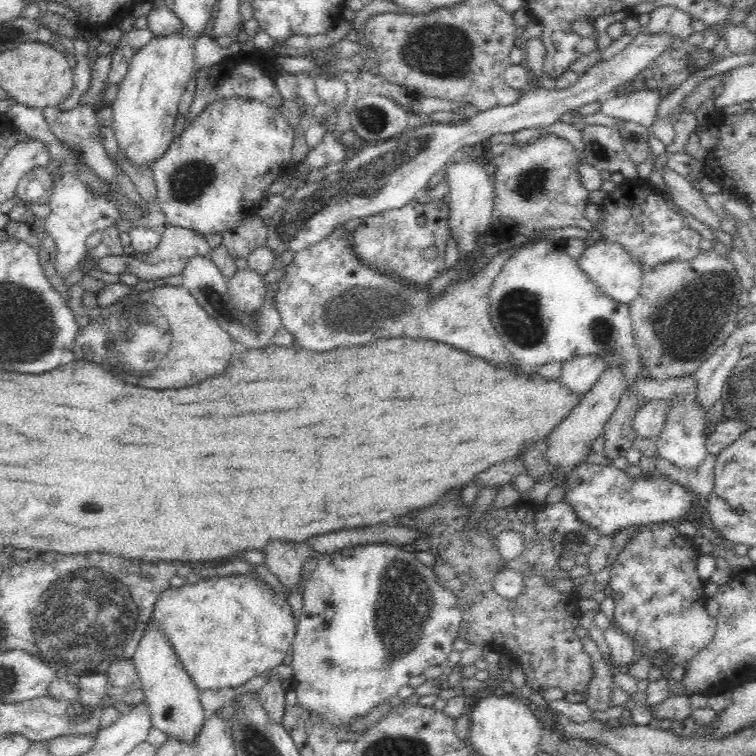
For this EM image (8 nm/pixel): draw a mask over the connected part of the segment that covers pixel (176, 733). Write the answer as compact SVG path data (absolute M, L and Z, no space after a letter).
M147 623L144 636L132 658L150 710L152 727L182 741L191 741L202 730L204 720L209 715L200 705L199 689L178 661L166 635L154 623Z

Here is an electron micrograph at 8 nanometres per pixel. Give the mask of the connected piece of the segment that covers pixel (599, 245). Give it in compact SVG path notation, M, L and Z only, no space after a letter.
M601 240L596 242L594 246L586 248L584 254L576 261L578 261L578 266L582 272L586 273L586 276L594 282L602 293L613 301L629 306L638 296L644 270L640 267L640 263L634 260L622 246Z

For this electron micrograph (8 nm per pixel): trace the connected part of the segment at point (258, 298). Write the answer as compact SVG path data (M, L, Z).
M250 267L238 270L230 280L227 281L230 298L237 310L247 314L256 314L260 306L264 304L267 295L264 276L254 272Z

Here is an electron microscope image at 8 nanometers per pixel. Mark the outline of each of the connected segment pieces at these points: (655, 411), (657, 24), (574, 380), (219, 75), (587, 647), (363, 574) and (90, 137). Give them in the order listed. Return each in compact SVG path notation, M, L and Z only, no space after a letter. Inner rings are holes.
M654 399L638 408L632 418L632 427L637 436L655 440L666 422L668 406L668 399Z
M661 5L649 13L649 22L645 30L652 34L670 33L674 38L685 40L695 32L691 27L691 18L688 13L673 5Z
M572 357L563 362L559 379L582 398L594 386L604 369L606 361L600 357Z
M246 56L244 58L226 59L211 67L204 67L198 71L196 78L196 90L194 90L194 98L189 107L189 111L185 113L186 124L194 122L194 118L198 116L210 104L220 98L242 97L258 99L260 102L271 107L278 107L282 104L282 95L275 85L276 69L266 70L258 69L255 56Z
M590 637L581 638L584 651L590 657L590 665L594 670L594 676L588 684L586 705L590 711L607 711L611 708L611 695L615 688L613 677L607 666L607 660L603 657L594 640Z
M366 544L344 548L340 552L321 555L318 557L317 567L303 588L303 605L299 612L298 625L295 626L295 639L292 646L292 674L294 674L294 691L296 691L297 704L306 708L308 713L322 717L324 723L348 731L349 723L358 717L368 714L381 703L389 702L396 697L400 688L409 685L412 676L424 675L424 670L430 666L444 667L448 656L454 651L454 640L458 637L458 630L462 622L462 609L458 607L456 595L447 591L433 573L433 570L416 559L411 552L403 550L400 545Z
M76 105L76 108L72 108L69 111L61 111L57 106L48 106L48 108L42 109L44 111L44 118L50 127L50 131L56 135L67 146L75 148L81 156L83 156L83 162L90 166L90 169L106 183L114 183L117 178L117 169L114 161L110 159L103 142L98 139L98 135L94 133L96 130L97 117L92 105Z

